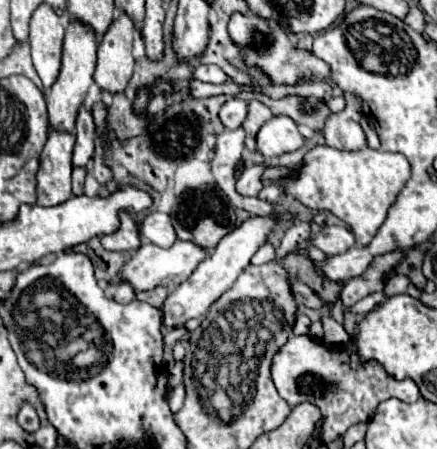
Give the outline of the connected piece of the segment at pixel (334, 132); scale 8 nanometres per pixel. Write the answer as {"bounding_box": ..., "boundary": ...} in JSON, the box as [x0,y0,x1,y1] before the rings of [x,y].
{"bounding_box":[324,94,368,150],"boundary":[[[344,94],[346,108],[340,114],[330,114],[324,126],[326,144],[338,150],[362,150],[368,146],[366,134],[360,126],[362,104],[356,94]]]}

